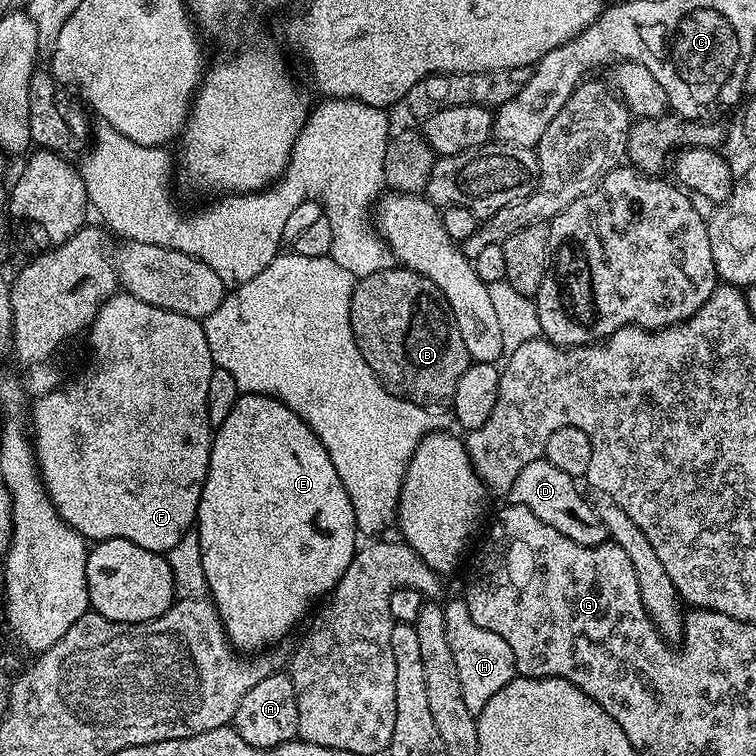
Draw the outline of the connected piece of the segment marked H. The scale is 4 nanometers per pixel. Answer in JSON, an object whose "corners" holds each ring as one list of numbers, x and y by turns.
{"corners":[[463,599,447,601,444,604,444,617,446,618,446,642,450,642,450,654,454,654,454,666,458,666,458,678,462,682,462,696,466,698,466,706,470,710,479,714,506,686,511,680,516,679,518,673,516,670,516,659,514,650,510,650,510,642,494,630,486,630,470,618,470,610,464,604]]}

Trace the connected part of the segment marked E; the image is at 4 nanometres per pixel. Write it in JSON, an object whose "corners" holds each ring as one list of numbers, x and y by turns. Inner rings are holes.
{"corners":[[246,392,234,402,230,414,226,414,226,422,215,425,210,450,208,473,204,479,204,489,200,495,200,505,196,511,195,531,200,533,202,546,202,570,206,570,206,582,210,599,216,606,220,621,224,623,224,633,228,635,228,643,233,649,268,650,275,640,280,640,300,619,304,611,311,606,312,600,327,597,336,583,344,577,345,570,355,558,358,551,356,536,358,529,354,518,354,506,350,502,350,494,346,494,346,486,342,486,342,478,338,478,338,470,334,470,334,462,330,462,330,454,326,446,310,430,307,422,294,410,290,410,281,400,274,396,264,396,261,392]]}

